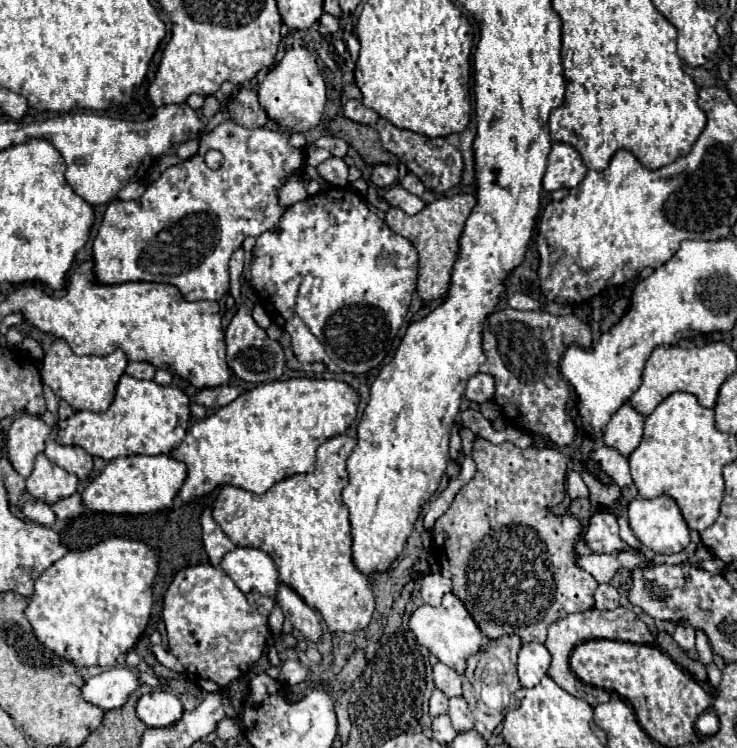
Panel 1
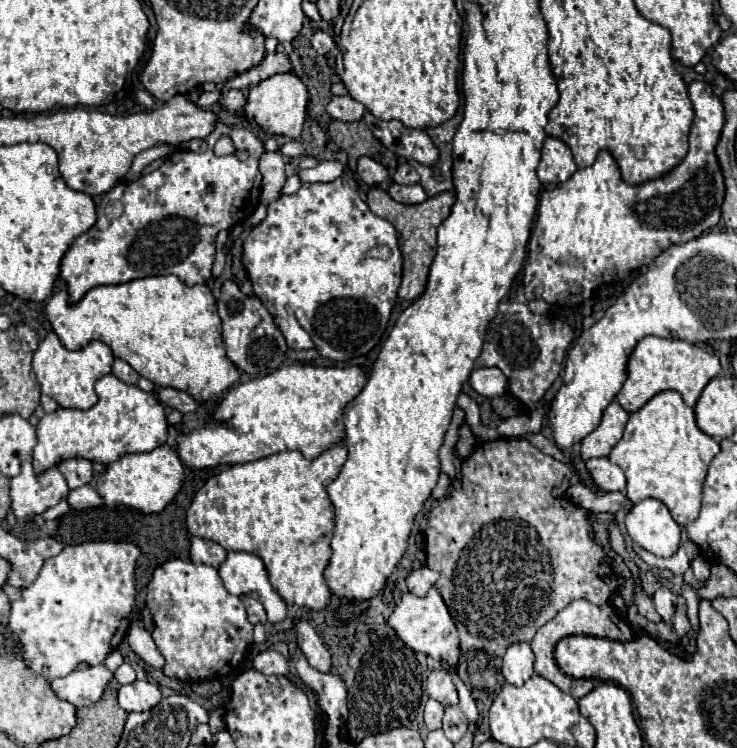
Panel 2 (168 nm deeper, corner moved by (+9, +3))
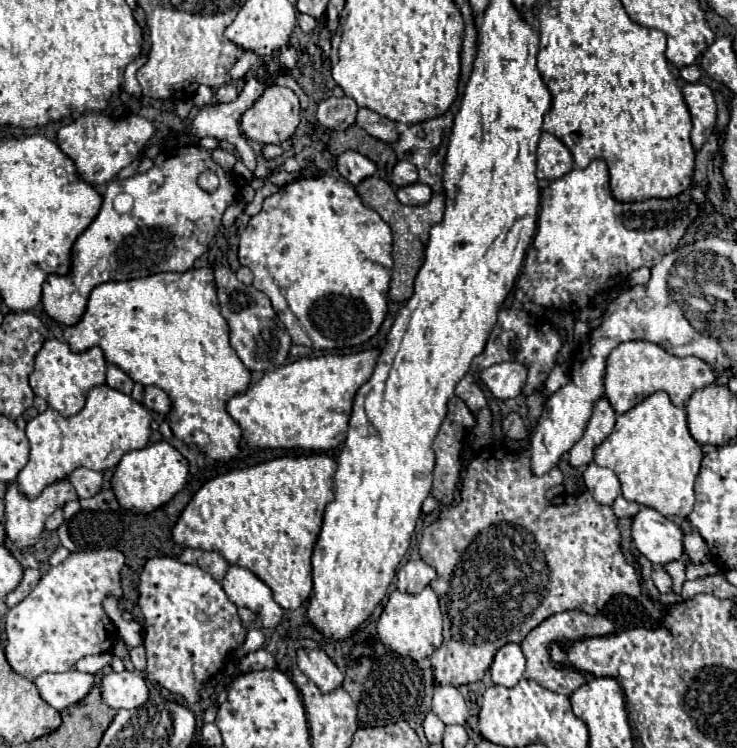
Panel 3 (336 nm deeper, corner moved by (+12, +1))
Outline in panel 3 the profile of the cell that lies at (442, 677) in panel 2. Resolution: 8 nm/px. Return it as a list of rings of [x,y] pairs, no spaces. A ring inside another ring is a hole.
[[[434,686],[432,712],[444,724],[466,724],[468,722],[468,706],[454,686]]]

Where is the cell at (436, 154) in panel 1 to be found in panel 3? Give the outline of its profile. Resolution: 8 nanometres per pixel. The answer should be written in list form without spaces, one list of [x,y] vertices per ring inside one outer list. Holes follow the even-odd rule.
[[[360,108],[360,110],[358,110],[356,124],[362,126],[370,136],[380,138],[380,140],[384,140],[384,142],[388,142],[388,144],[396,142],[398,136],[400,136],[400,132],[396,130],[396,124],[394,124],[392,120],[380,116],[380,114],[376,114],[376,112],[368,110],[368,108]]]

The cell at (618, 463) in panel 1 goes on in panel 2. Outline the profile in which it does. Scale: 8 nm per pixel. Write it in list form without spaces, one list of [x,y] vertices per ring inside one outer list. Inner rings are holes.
[[[589,458],[585,464],[587,464],[595,484],[603,492],[613,492],[613,490],[623,492],[625,490],[625,474],[609,458]]]

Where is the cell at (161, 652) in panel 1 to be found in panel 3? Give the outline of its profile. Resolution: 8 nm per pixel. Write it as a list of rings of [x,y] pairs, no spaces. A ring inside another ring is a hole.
[[[142,646],[132,648],[130,650],[130,660],[132,660],[132,664],[134,664],[136,670],[144,670],[146,668],[146,652],[144,652],[144,648]]]

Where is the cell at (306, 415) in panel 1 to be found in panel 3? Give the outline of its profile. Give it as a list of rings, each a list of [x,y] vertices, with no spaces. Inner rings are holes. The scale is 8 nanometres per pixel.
[[[362,350],[356,354],[326,354],[318,358],[300,358],[292,364],[266,372],[260,382],[248,388],[248,392],[234,396],[228,402],[228,414],[244,430],[242,450],[254,448],[304,448],[304,450],[330,450],[344,444],[348,432],[348,418],[352,412],[352,400],[358,388],[372,376],[380,352]]]

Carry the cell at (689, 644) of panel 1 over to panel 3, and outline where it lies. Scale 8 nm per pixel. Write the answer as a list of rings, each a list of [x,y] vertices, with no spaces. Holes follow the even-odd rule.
[[[654,566],[652,580],[654,580],[656,588],[658,588],[662,594],[668,594],[668,592],[672,590],[672,578],[670,578],[670,574],[668,574],[662,566]]]

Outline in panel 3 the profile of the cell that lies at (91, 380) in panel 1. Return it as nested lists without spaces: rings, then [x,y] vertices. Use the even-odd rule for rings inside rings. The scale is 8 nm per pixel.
[[[56,338],[44,342],[42,350],[36,354],[34,372],[30,374],[30,386],[32,386],[34,394],[44,398],[52,410],[56,410],[58,414],[62,414],[66,418],[78,414],[86,404],[88,390],[94,386],[100,386],[104,382],[106,382],[106,360],[98,346],[86,350],[82,354],[74,354],[74,352],[70,352],[66,342],[60,342]]]

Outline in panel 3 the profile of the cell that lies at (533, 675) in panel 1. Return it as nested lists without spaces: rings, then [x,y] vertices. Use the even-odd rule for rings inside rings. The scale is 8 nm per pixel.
[[[506,644],[494,656],[494,662],[490,666],[490,678],[494,684],[500,686],[516,686],[524,676],[524,664],[526,660],[520,644]]]

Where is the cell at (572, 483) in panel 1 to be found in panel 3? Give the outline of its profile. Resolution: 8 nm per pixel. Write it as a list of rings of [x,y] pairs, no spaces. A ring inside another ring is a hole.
[[[618,496],[616,502],[612,504],[612,510],[618,518],[630,518],[630,516],[636,516],[640,506],[636,502],[628,502],[624,496]]]

